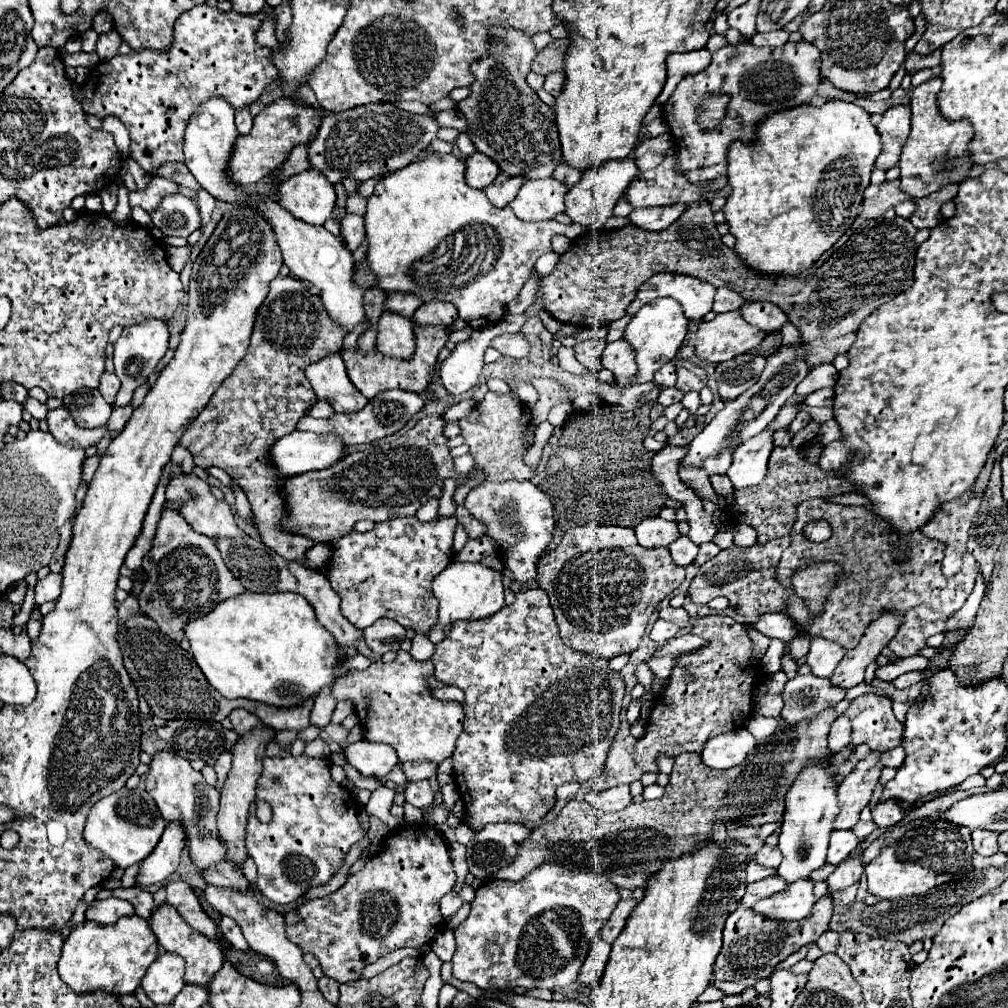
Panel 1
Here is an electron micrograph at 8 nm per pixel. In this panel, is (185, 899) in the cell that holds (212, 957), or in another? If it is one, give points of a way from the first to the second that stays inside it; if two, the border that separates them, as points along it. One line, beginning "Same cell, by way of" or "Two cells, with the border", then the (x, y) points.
Two cells, with the border (166, 903), (175, 907), (182, 916), (182, 919), (190, 927), (203, 933), (210, 939), (220, 941)

